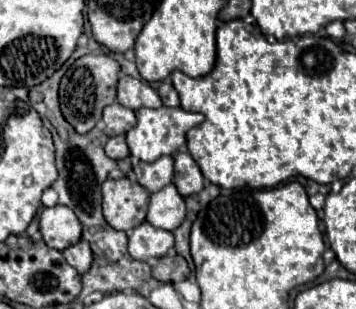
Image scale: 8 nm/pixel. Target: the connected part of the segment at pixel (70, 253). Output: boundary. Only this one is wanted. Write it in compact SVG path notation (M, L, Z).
M84 239L78 241L76 245L64 249L64 257L78 273L86 273L92 265L92 249L90 249L88 241L84 241Z

